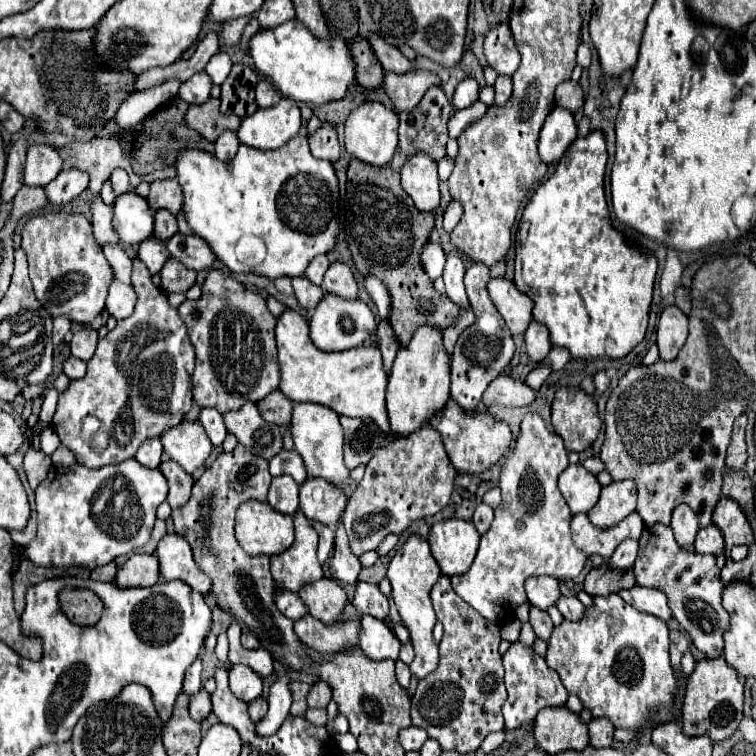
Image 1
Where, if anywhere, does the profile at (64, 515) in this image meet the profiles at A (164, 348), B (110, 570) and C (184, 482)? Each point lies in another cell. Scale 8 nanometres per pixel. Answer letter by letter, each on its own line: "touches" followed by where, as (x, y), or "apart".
A: touches (104, 464)
B: touches (103, 564)
C: touches (166, 481)

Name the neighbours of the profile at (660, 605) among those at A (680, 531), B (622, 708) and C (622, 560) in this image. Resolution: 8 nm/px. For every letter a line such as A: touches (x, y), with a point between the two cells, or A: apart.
A: apart
B: touches (641, 610)
C: apart

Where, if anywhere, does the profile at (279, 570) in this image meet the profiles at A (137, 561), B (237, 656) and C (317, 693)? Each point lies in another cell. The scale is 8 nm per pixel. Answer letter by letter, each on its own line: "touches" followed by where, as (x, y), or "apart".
A: apart
B: apart
C: apart

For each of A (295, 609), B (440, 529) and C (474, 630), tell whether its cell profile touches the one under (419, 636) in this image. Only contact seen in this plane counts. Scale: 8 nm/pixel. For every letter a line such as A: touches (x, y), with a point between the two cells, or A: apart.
A: apart
B: touches (433, 557)
C: touches (431, 599)

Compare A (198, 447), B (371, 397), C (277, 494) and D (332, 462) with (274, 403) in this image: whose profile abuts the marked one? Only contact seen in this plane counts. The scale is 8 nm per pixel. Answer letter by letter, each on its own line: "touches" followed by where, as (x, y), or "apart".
A: apart
B: touches (285, 394)
C: apart
D: touches (291, 414)

